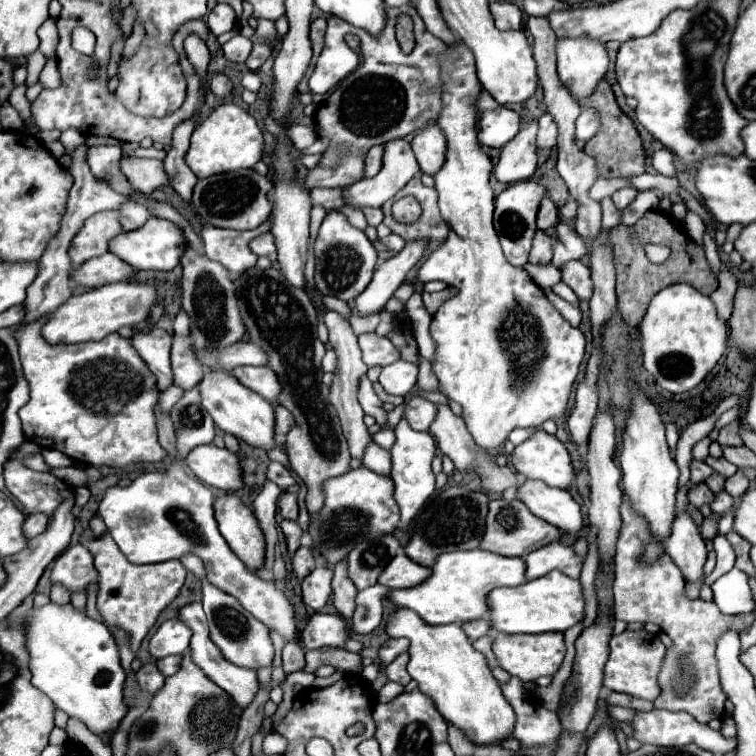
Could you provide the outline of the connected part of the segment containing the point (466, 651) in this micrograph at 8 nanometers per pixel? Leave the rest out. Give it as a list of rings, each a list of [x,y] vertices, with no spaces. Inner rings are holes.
[[[395,609],[385,625],[389,637],[409,639],[409,675],[419,683],[419,689],[433,699],[439,713],[457,725],[473,743],[499,743],[509,737],[515,725],[515,713],[503,699],[497,679],[487,667],[487,659],[479,653],[469,637],[463,633],[461,623],[427,625],[411,609]]]

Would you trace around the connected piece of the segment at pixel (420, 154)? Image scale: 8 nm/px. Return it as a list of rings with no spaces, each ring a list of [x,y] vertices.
[[[431,123],[417,129],[413,133],[411,147],[423,173],[433,175],[435,171],[439,171],[445,159],[445,137],[437,125]]]

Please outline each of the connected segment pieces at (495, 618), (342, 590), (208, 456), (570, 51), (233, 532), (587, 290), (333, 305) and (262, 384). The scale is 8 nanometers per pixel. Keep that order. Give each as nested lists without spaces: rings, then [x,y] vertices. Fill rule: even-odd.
[[[551,571],[541,579],[535,581],[527,581],[525,585],[519,587],[501,587],[501,589],[493,589],[489,593],[489,613],[487,617],[493,623],[493,631],[495,633],[565,633],[569,627],[581,623],[585,619],[585,595],[583,595],[583,587],[579,579],[571,579],[561,571]]]
[[[337,563],[335,567],[335,577],[333,577],[333,605],[339,611],[339,615],[343,619],[351,619],[353,611],[355,611],[355,595],[357,589],[351,583],[351,579],[347,579],[347,565]]]
[[[213,443],[193,447],[185,457],[185,463],[199,481],[217,489],[237,491],[243,485],[237,455]]]
[[[589,35],[557,39],[555,53],[559,79],[577,101],[591,95],[599,79],[607,73],[607,49]]]
[[[225,493],[213,501],[215,519],[219,523],[219,531],[229,543],[231,551],[249,567],[257,569],[263,565],[265,555],[265,539],[259,529],[253,511],[243,505],[243,501],[233,495]]]
[[[569,261],[561,267],[561,281],[565,281],[581,301],[589,301],[593,295],[593,281],[589,267],[583,261]]]
[[[323,295],[323,305],[325,305],[327,309],[333,309],[333,311],[343,313],[345,317],[349,317],[349,313],[351,313],[349,305],[347,305],[343,299],[335,299],[335,297],[325,297],[325,295]]]
[[[235,367],[231,375],[245,387],[253,389],[261,397],[265,397],[269,403],[275,403],[275,395],[279,395],[279,379],[275,379],[275,373],[269,367]]]

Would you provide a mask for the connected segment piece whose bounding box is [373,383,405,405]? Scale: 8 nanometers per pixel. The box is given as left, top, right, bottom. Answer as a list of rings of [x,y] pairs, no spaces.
[[[373,383],[373,387],[375,387],[375,393],[377,393],[377,397],[379,397],[381,401],[391,403],[391,405],[403,405],[403,403],[405,403],[405,399],[403,399],[403,397],[395,397],[395,395],[385,393],[385,389],[383,389],[379,383]]]

